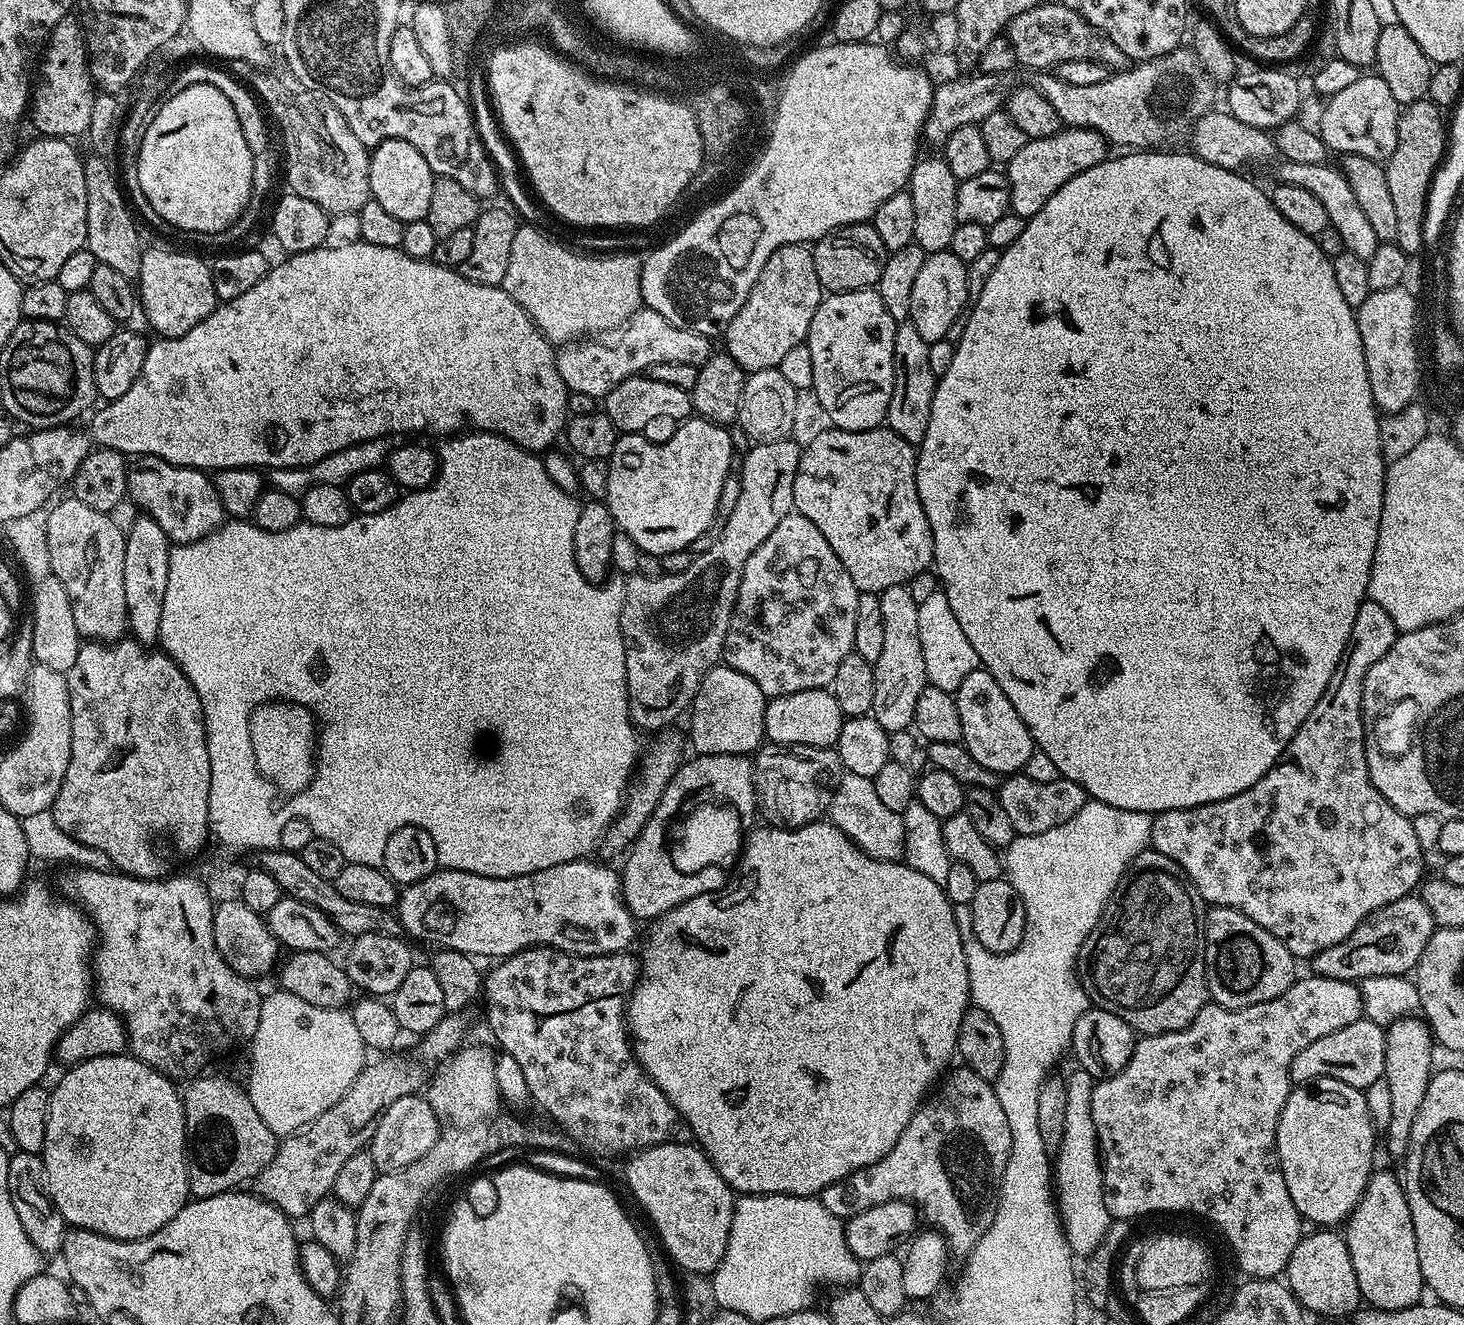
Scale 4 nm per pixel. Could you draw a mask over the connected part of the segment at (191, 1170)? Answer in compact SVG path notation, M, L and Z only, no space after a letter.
M201 1075L183 1089L188 1186L196 1198L217 1196L239 1189L256 1177L274 1158L278 1147L275 1132L258 1118L254 1102L243 1087L235 1088L220 1076Z

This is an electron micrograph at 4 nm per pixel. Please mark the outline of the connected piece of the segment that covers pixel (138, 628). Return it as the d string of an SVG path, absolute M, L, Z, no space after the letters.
M147 514L127 525L124 537L122 583L126 589L126 614L131 639L145 646L159 641L162 626L162 602L166 598L166 578L170 574L170 541L168 536Z

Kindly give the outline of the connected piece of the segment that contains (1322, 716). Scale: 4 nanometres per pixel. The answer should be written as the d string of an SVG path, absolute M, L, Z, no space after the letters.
M1365 599L1364 604L1358 606L1358 614L1354 617L1354 627L1350 630L1348 645L1322 694L1322 698L1318 698L1318 706L1314 706L1314 710L1310 710L1306 722L1302 722L1302 726L1298 726L1294 738L1286 746L1286 750L1282 750L1282 754L1276 759L1273 768L1266 774L1262 774L1262 778L1258 778L1258 782L1254 782L1254 786L1250 786L1250 790L1242 790L1242 794L1234 794L1225 800L1199 804L1193 808L1175 808L1169 812L1157 812L1152 816L1151 847L1161 856L1170 858L1184 871L1184 875L1191 880L1196 895L1205 905L1233 908L1246 914L1246 918L1254 918L1254 922L1258 922L1258 926L1262 926L1262 930L1270 930L1270 934L1274 934L1274 938L1278 938L1278 942L1282 942L1282 946L1286 946L1286 950L1290 950L1297 958L1303 958L1303 956L1311 958L1322 950L1342 942L1342 938L1349 936L1374 910L1409 895L1415 889L1412 887L1416 883L1417 887L1425 875L1425 873L1423 874L1424 848L1420 845L1420 836L1416 833L1415 826L1412 825L1415 824L1413 817L1394 810L1394 806L1390 806L1390 802L1386 802L1386 798L1374 786L1374 782L1370 778L1368 759L1364 749L1364 714L1366 711L1364 683L1366 682L1366 674L1370 670L1370 666L1374 666L1374 662L1378 662L1388 653L1390 646L1394 646L1397 635L1390 614L1386 614L1386 610L1382 606L1378 606L1378 602Z

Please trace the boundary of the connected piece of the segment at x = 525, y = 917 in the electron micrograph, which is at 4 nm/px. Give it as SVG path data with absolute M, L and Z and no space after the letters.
M592 858L571 860L529 876L514 878L490 878L453 868L437 870L403 889L398 896L399 908L398 919L405 933L436 944L432 946L466 952L473 958L507 958L533 946L573 952L575 956L609 956L631 949L638 927L620 894L620 872L604 864L595 864Z

